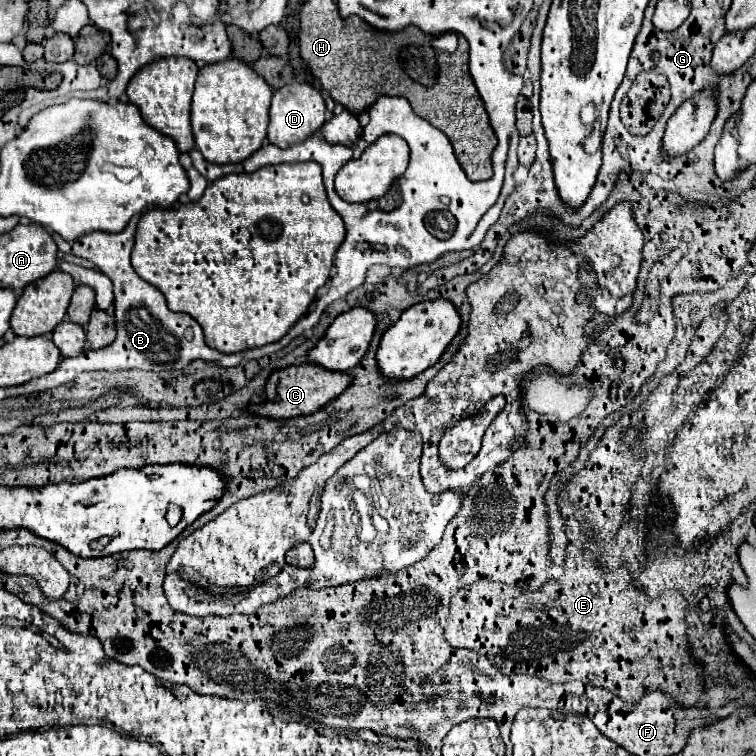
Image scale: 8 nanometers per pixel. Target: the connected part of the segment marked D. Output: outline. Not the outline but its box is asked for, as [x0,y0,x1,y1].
[268,82,326,148]

